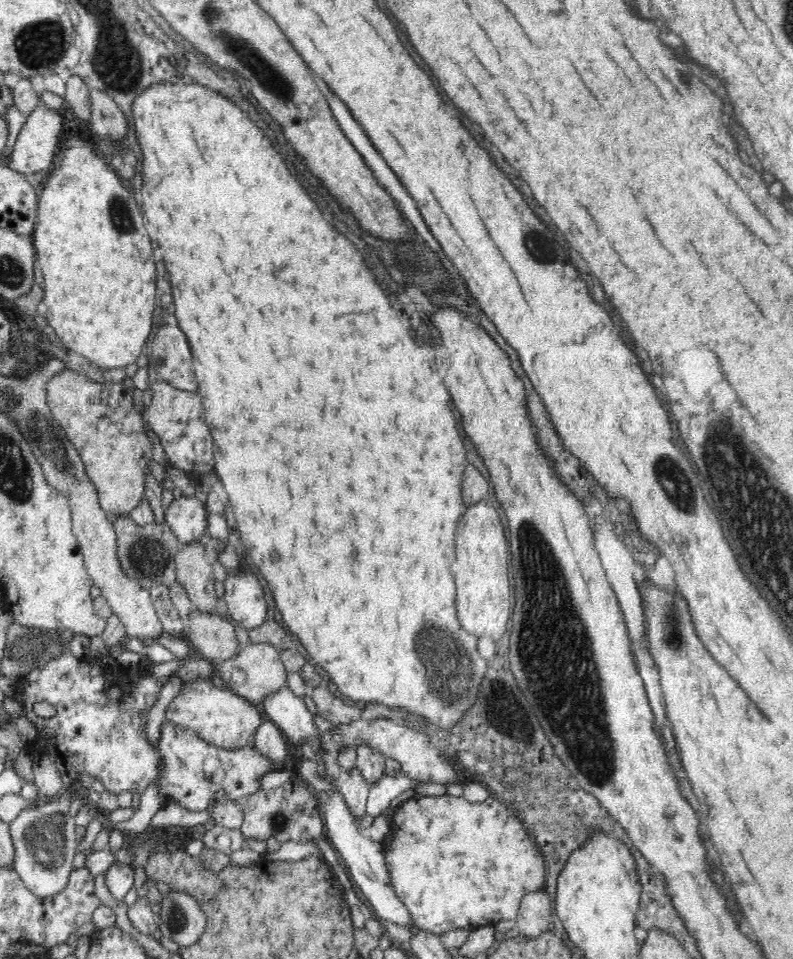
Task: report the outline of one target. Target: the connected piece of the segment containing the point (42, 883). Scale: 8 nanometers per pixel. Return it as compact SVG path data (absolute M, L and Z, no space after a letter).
M61 791L48 802L42 801L38 808L22 810L20 815L9 824L10 835L15 847L14 870L21 876L26 888L38 898L54 896L68 884L68 876L74 871L76 856L76 824L70 814L78 791Z

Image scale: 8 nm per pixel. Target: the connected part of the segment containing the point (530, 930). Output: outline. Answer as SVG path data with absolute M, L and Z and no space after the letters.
M545 890L525 894L515 921L521 935L537 938L547 931L553 917L552 902Z

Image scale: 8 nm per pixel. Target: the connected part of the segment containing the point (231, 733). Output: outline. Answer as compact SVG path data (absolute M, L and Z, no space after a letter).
M211 678L184 682L179 694L165 708L165 720L192 729L211 747L224 750L236 750L246 746L262 724L262 716L258 713L255 703L237 695L230 688L214 687Z

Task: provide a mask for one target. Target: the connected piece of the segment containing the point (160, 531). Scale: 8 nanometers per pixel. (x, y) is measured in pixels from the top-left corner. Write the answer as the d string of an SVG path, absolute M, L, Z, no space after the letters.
M128 514L120 515L112 525L116 531L116 549L120 551L118 559L122 571L147 589L158 584L169 588L177 581L174 556L181 547L170 526L166 522L152 522L140 526Z

